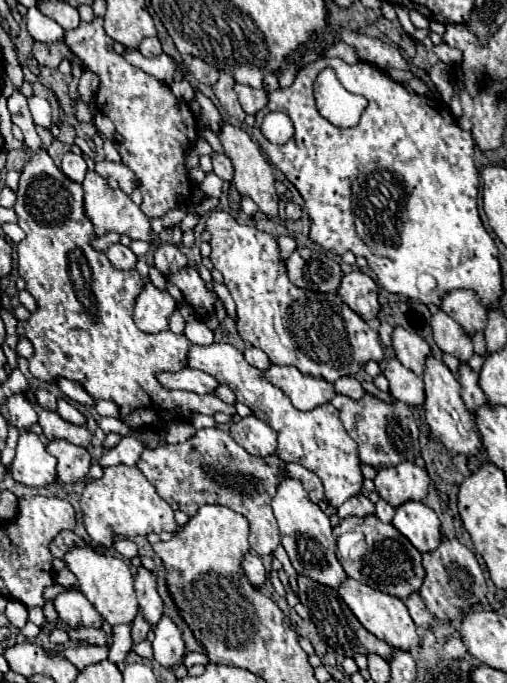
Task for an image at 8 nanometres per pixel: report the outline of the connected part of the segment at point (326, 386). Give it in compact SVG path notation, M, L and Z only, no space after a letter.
M272 365L266 369L266 379L278 385L292 401L292 405L300 411L312 411L324 403L334 399L334 385L322 377L302 375L296 367Z

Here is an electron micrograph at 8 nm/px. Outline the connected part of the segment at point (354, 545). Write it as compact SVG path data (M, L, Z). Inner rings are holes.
M376 515L346 517L334 527L334 537L338 543L338 559L348 577L400 599L420 589L424 581L422 555L416 547L410 547L404 535L398 535L394 525L382 523Z

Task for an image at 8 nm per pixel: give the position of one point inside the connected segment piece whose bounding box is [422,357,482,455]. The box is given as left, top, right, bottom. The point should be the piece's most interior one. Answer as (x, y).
(445, 413)

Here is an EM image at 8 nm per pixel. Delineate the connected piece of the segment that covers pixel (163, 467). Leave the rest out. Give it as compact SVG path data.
M218 427L200 429L190 439L178 445L158 445L154 449L144 449L136 467L174 511L184 511L188 517L192 517L196 513L196 507L216 503L242 513L250 521L250 547L260 557L272 555L280 545L280 537L272 537L274 515L270 507L276 487L282 481L280 475L294 475L304 485L312 503L324 501L322 481L310 469L298 463L282 461L278 455L250 455L230 437L228 431L222 431Z

